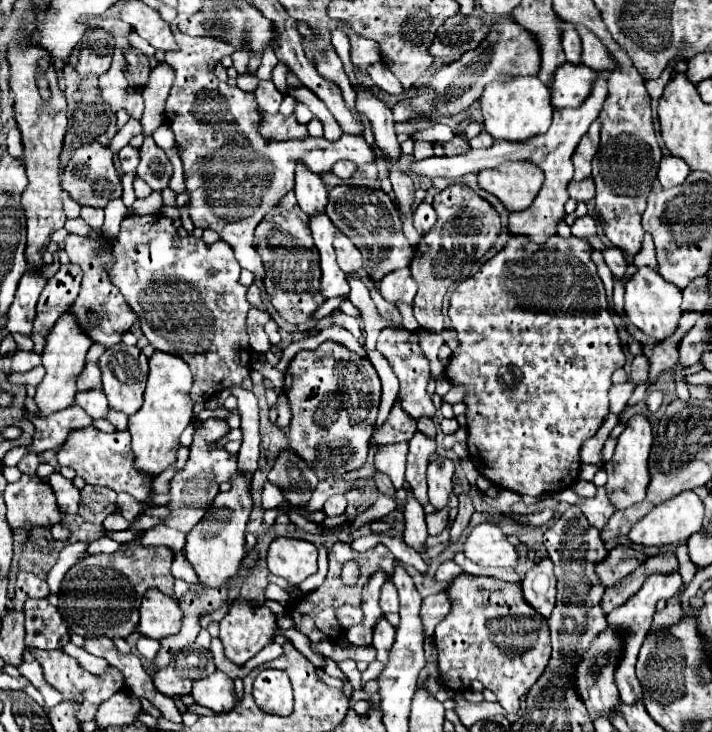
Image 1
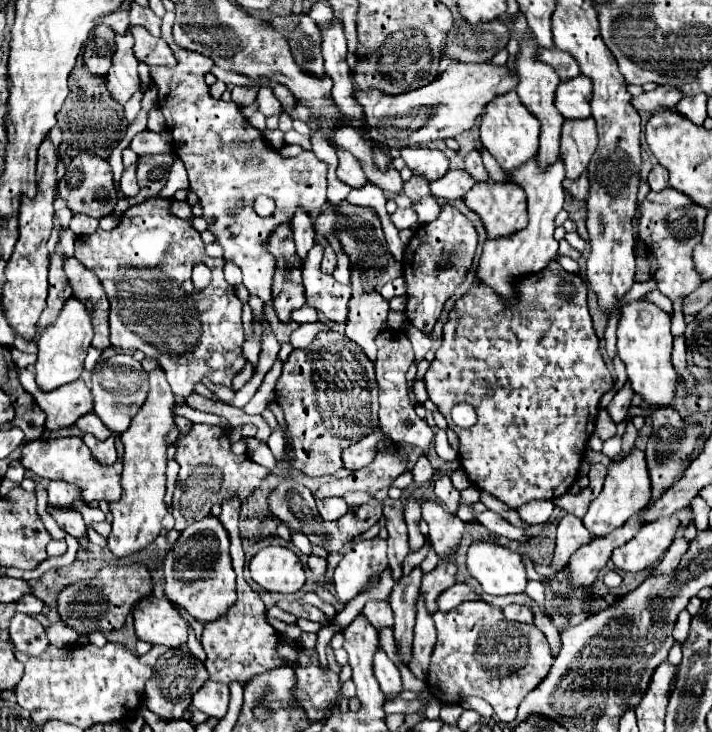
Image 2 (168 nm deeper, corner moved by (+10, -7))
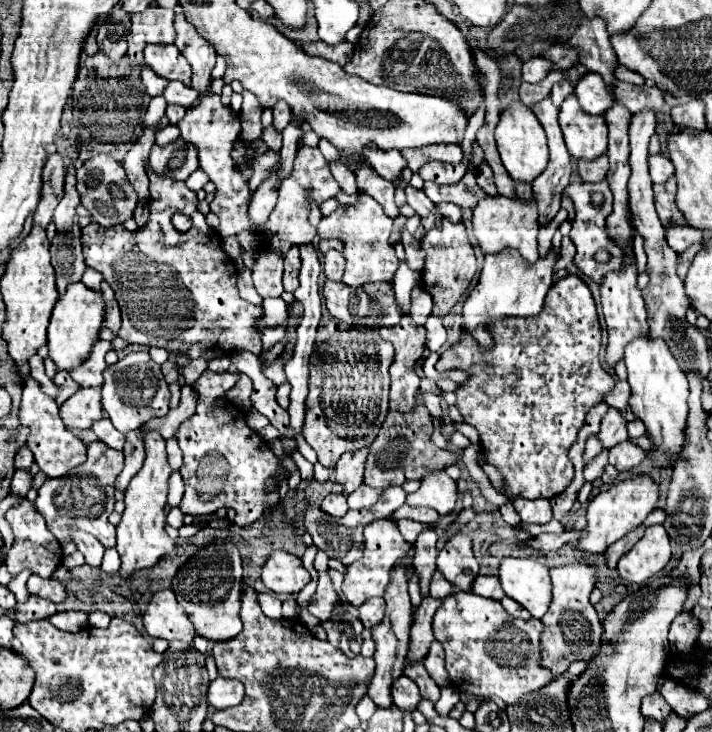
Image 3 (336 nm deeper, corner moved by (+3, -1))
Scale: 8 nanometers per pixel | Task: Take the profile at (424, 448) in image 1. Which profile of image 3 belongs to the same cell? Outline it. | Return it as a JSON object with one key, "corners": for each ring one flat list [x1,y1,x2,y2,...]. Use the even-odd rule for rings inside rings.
{"corners":[[426,528,424,532,418,534,416,542,414,542,414,568,416,572,420,574,422,582,420,582,420,588,422,588,422,594,428,594,428,582,436,570,436,540,438,540,438,534,430,528]]}

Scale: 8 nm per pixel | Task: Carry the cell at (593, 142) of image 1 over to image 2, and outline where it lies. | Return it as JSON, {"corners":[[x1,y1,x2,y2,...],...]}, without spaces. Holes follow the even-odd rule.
{"corners":[[565,120,561,128,561,160,567,170,567,178,575,180,585,170,597,150,595,120]]}

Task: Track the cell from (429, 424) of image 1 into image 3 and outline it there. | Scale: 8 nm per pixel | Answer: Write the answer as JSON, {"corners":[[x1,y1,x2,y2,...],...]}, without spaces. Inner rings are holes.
{"corners":[[436,470,420,480,420,488,414,494,408,494,406,504,428,506,440,514,448,514,454,508,456,498,456,482,444,470]]}

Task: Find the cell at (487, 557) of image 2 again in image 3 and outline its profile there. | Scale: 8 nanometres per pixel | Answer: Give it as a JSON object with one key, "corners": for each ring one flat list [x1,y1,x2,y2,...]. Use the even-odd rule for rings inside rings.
{"corners":[[502,558,498,578,506,596,522,604,534,618,542,618,550,606,548,568,532,558]]}

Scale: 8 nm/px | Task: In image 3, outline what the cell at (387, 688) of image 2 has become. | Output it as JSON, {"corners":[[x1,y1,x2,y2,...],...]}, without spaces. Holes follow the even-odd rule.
{"corners":[[398,676,394,682,392,682,392,698,394,698,394,704,402,710,414,710,418,700,420,700,420,692,418,692,418,686,414,680,410,680,408,676]]}

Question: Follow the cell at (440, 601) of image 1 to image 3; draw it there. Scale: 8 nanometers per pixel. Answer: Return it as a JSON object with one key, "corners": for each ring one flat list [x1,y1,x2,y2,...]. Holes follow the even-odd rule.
{"corners":[[478,576,472,582,470,592,486,596,486,598,492,598,492,600,502,600,504,598,504,592,500,590,500,582,498,582,496,576]]}

